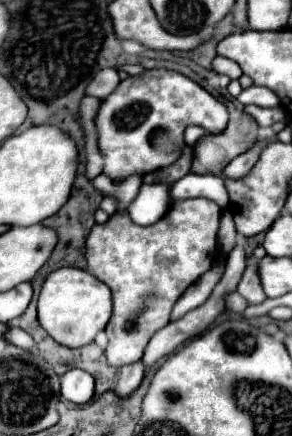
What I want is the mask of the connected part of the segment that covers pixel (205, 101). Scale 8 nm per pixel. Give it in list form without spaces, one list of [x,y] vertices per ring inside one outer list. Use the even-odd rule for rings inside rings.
[[[156,68],[156,70],[146,70],[142,76],[130,76],[128,80],[120,82],[118,90],[114,90],[114,94],[110,94],[110,98],[106,98],[100,106],[100,112],[96,116],[96,126],[98,126],[98,146],[100,146],[100,154],[102,154],[102,172],[108,174],[112,180],[114,178],[126,178],[134,172],[153,172],[157,169],[169,166],[174,163],[182,153],[185,146],[184,131],[190,126],[199,126],[206,128],[212,134],[218,134],[220,130],[224,130],[228,124],[228,110],[226,106],[216,100],[212,94],[208,94],[200,84],[196,84],[194,80],[178,74],[178,72],[170,72],[164,68]],[[155,130],[166,130],[171,134],[174,142],[168,140],[166,132],[156,132],[152,136],[152,148],[150,144],[150,134]]]

